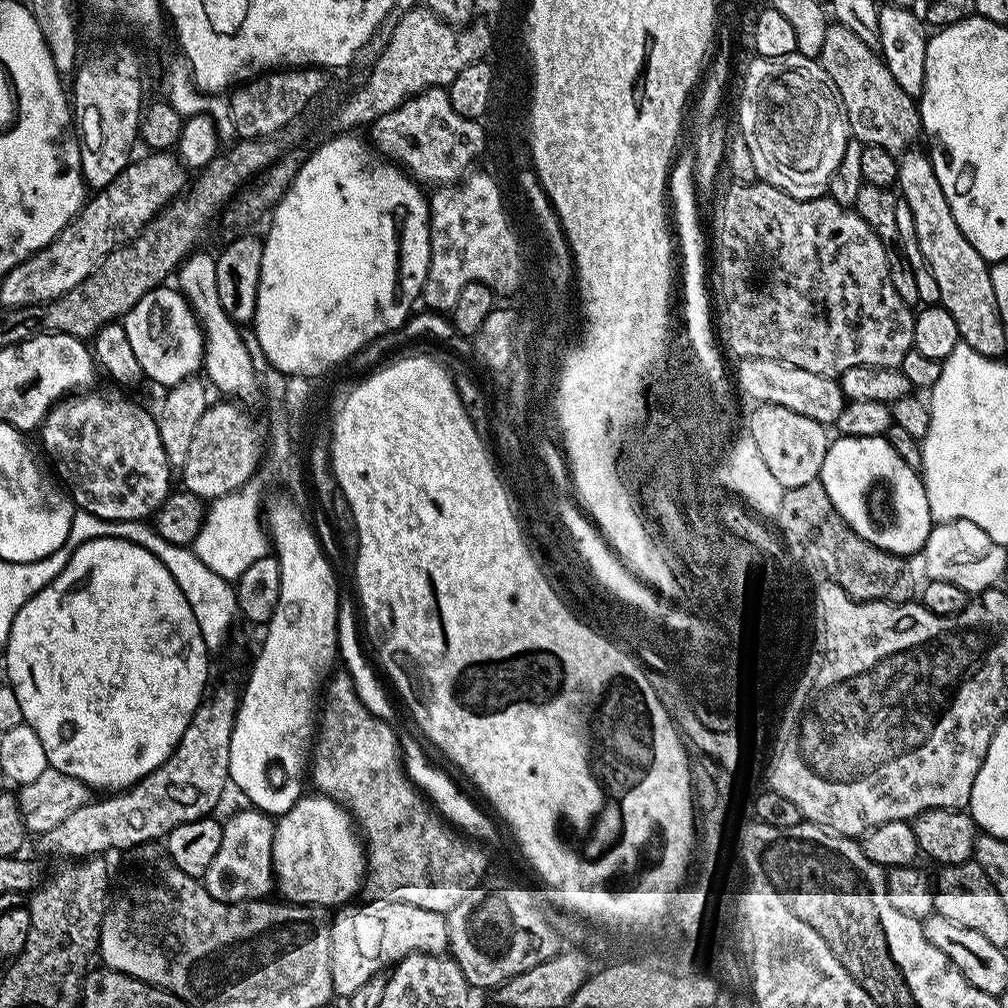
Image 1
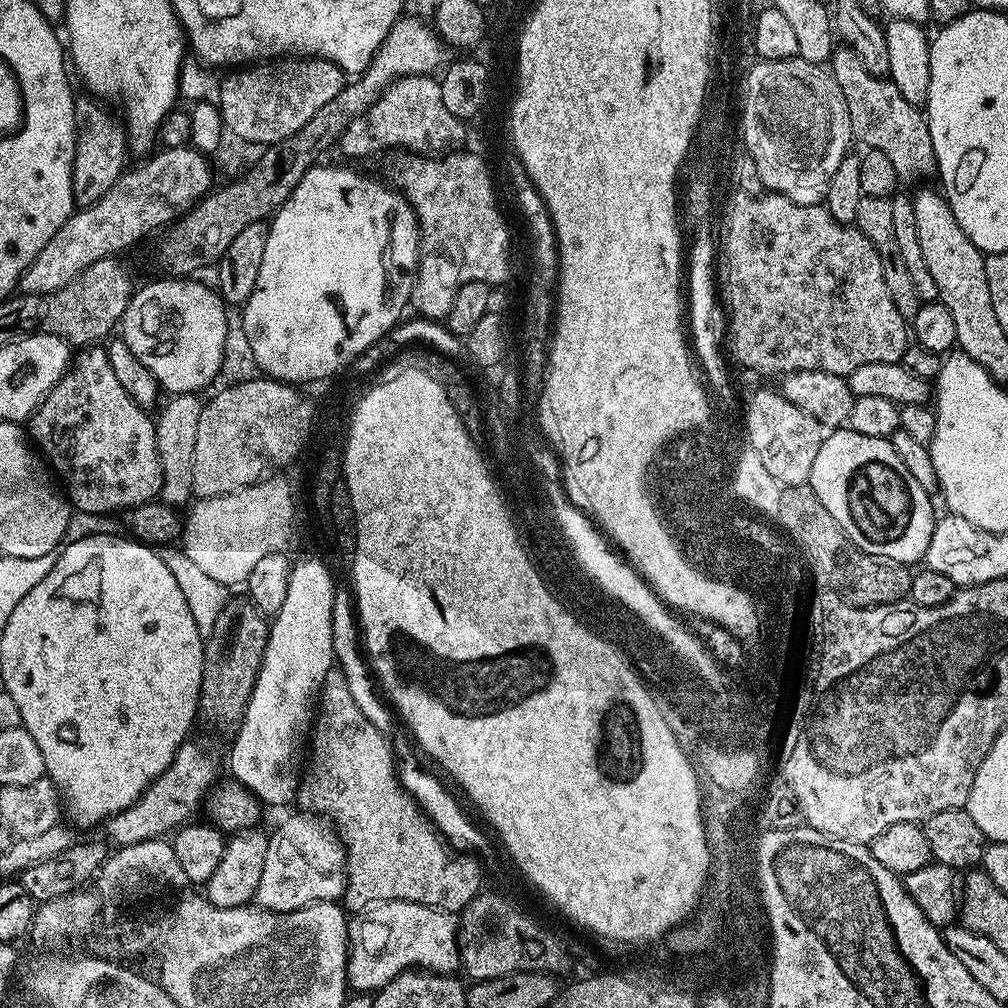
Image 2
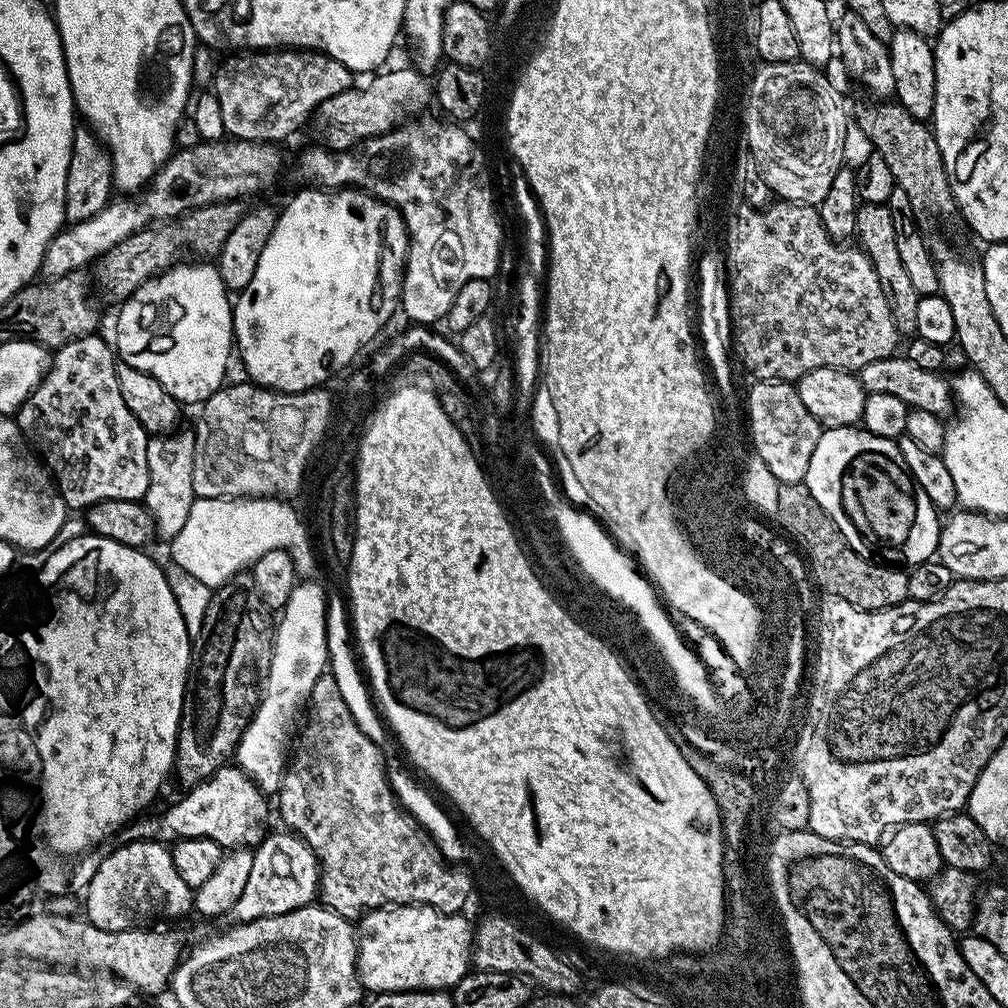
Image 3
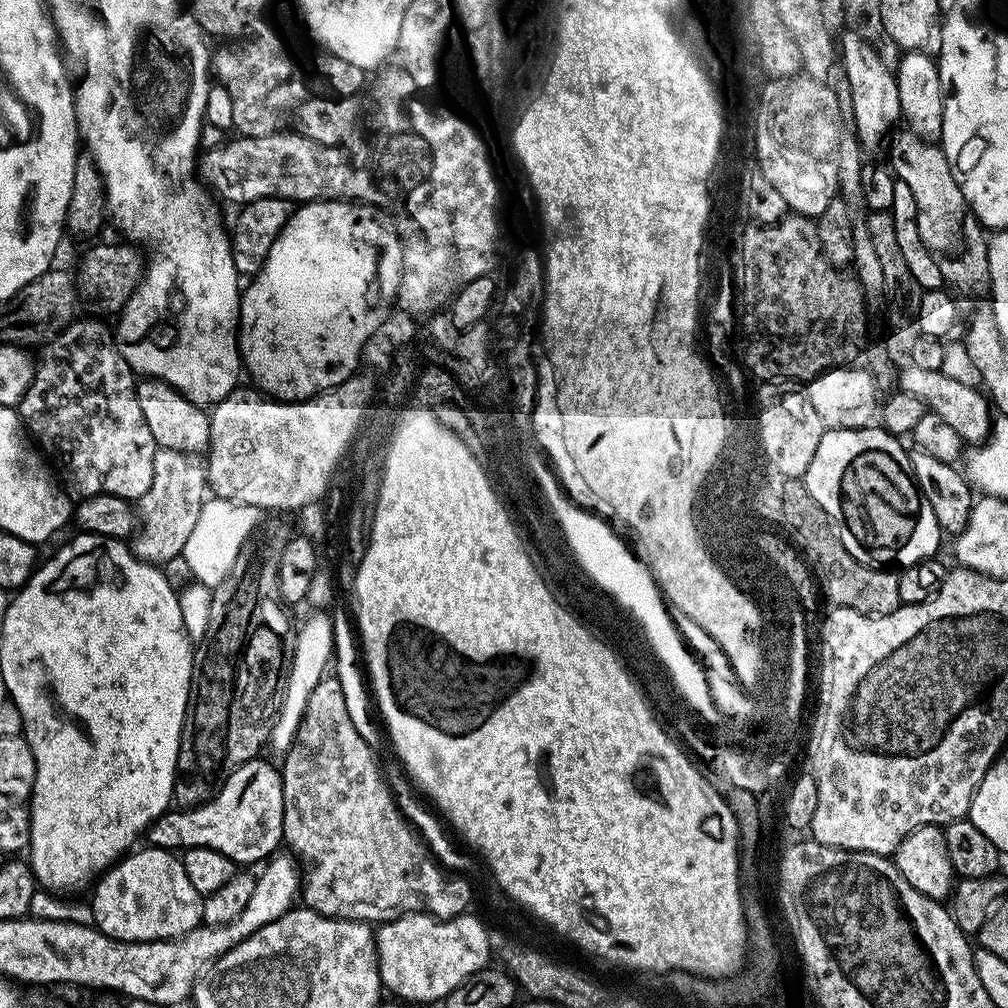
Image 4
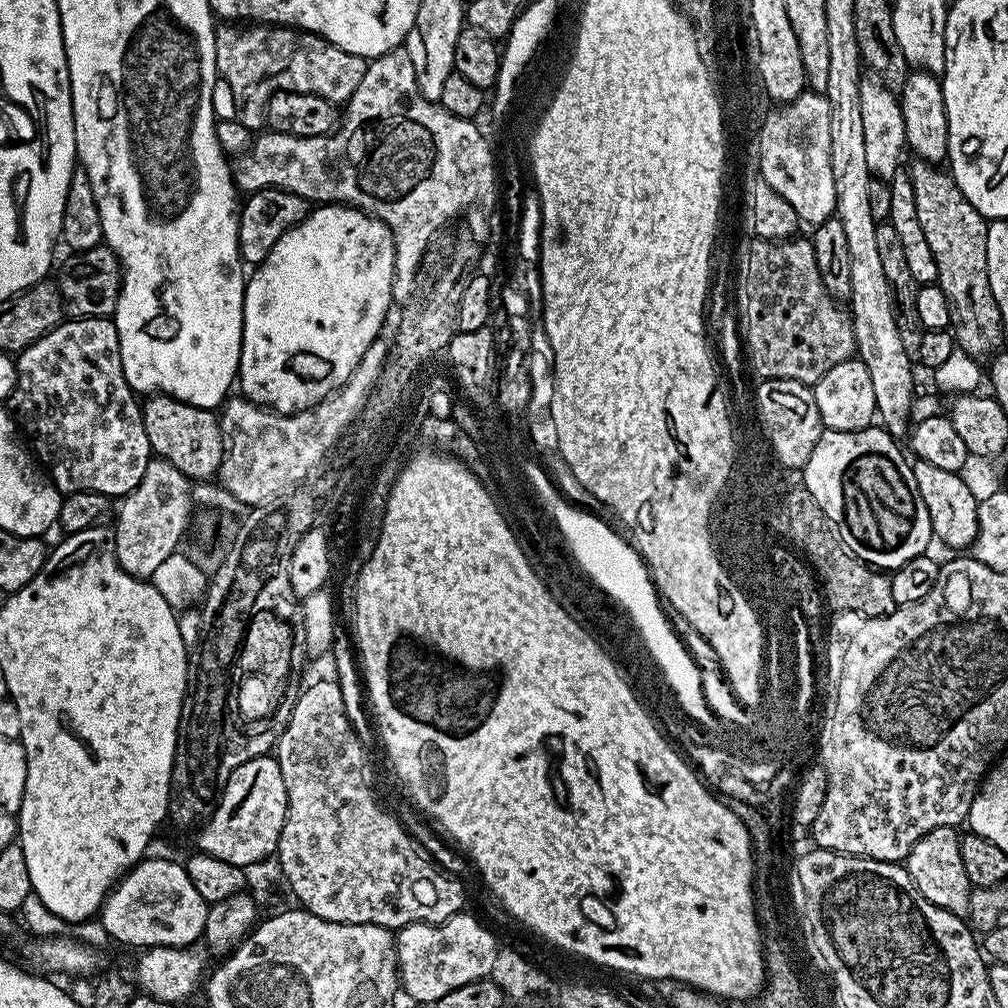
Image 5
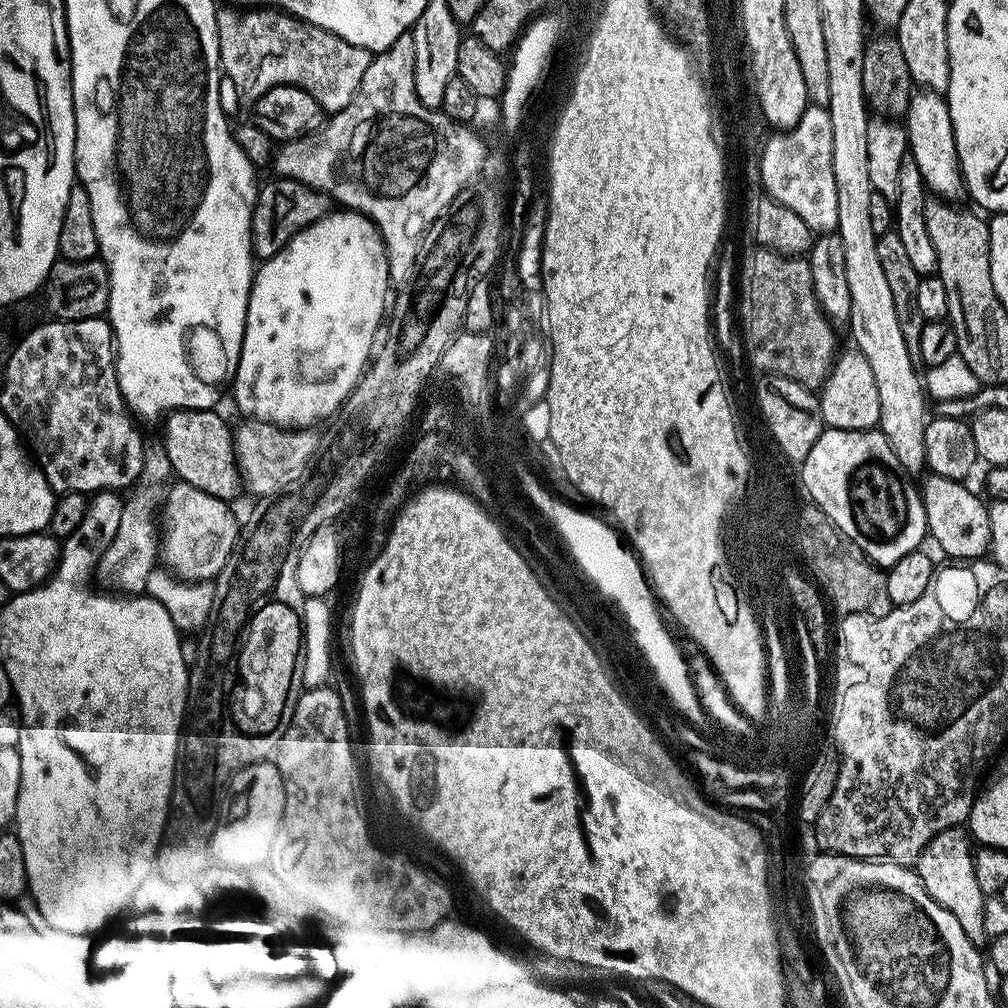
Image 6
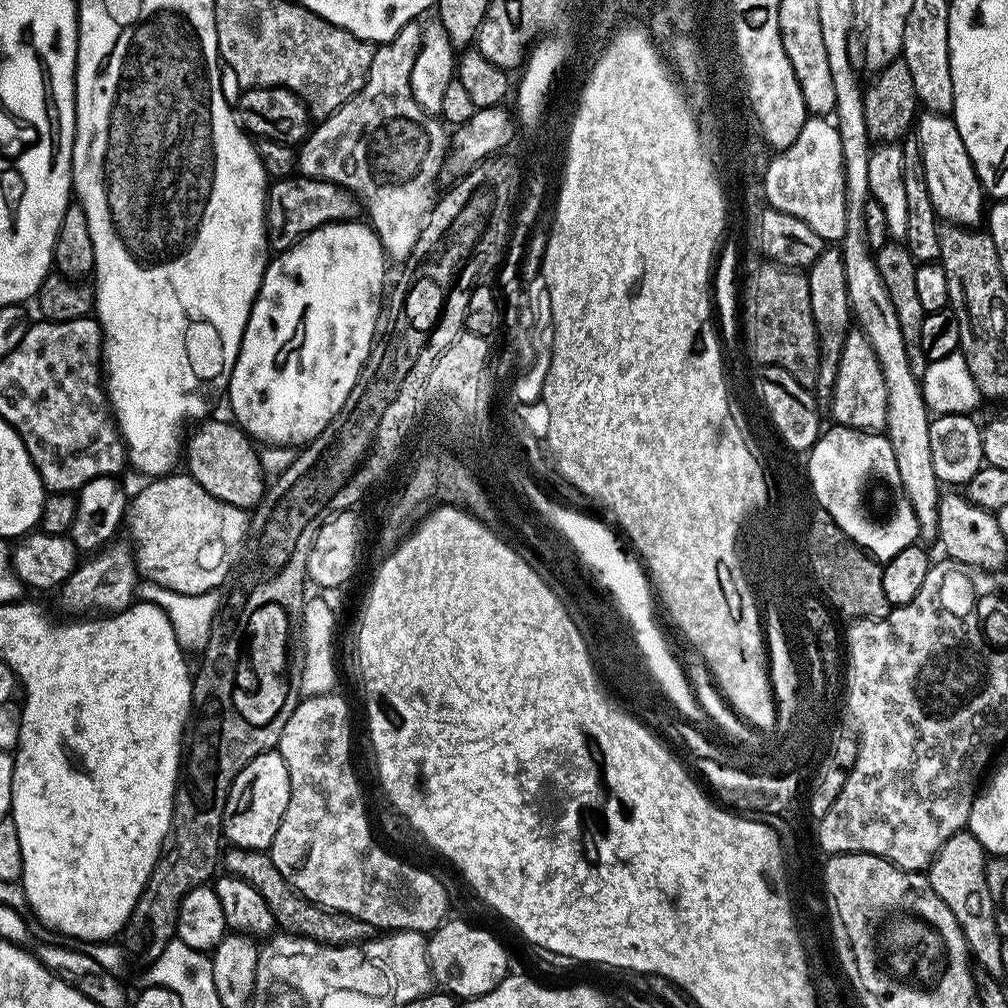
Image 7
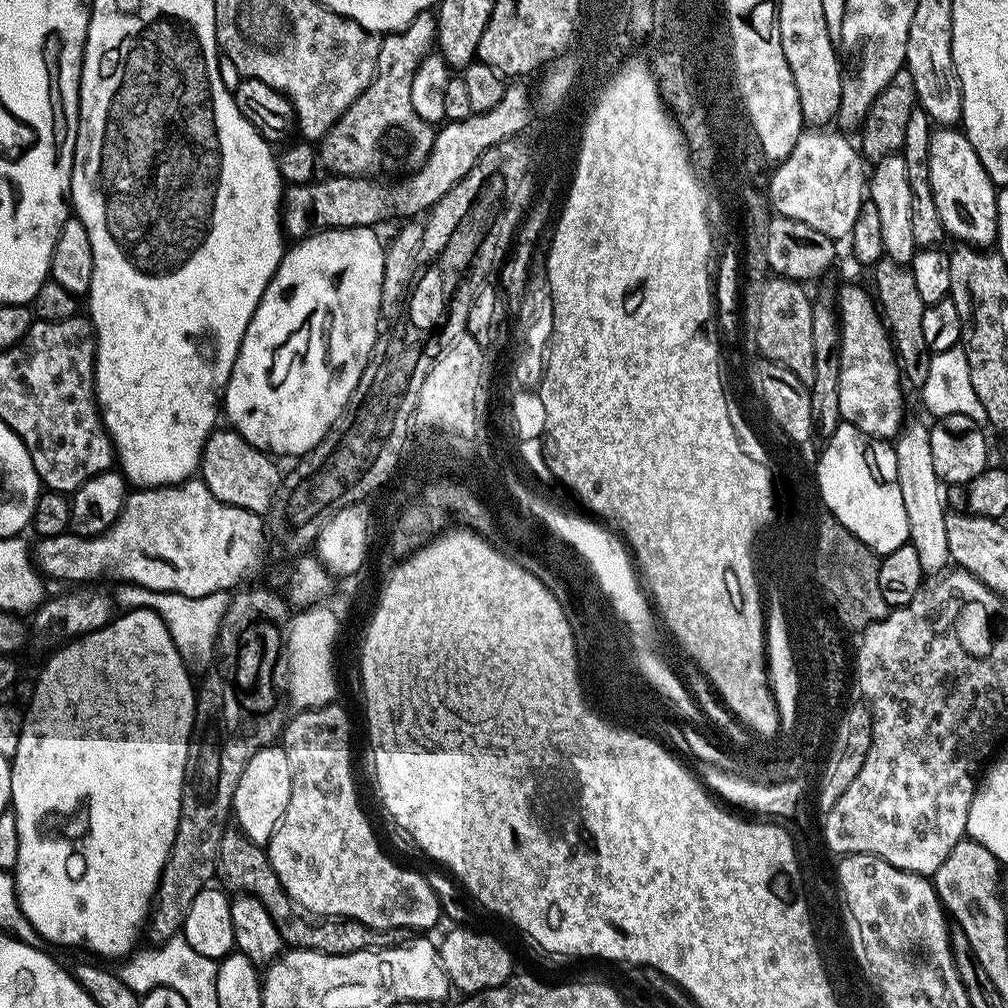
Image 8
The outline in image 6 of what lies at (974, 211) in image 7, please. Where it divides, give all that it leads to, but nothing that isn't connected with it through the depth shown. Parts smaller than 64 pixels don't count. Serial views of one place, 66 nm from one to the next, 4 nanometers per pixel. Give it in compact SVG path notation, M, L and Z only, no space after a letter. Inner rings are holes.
M927 90L913 91L910 98L908 111L902 117L902 123L908 130L908 147L914 162L918 162L918 170L922 170L925 189L937 197L949 202L959 201L959 196L965 195L964 175L960 173L960 163L958 162L958 150L954 142L954 126L950 118L947 99L941 93L930 92Z

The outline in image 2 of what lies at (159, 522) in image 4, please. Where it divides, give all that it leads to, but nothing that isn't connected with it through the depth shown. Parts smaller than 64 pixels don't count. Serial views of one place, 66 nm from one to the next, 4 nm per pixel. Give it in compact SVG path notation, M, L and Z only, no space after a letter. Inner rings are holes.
M178 392L163 401L160 417L155 417L156 449L162 466L162 486L159 499L165 504L184 506L193 499L191 474L194 471L194 450L197 441L198 420L205 401L195 392Z

